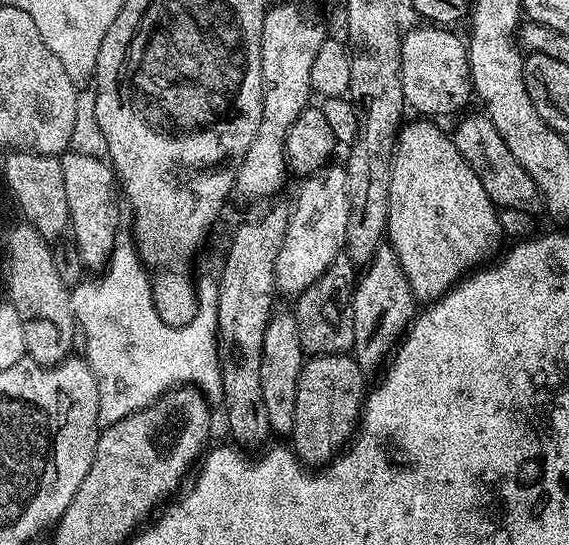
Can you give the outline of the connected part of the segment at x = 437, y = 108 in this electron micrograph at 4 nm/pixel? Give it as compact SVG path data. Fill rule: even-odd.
M422 25L402 35L400 81L406 106L422 117L457 116L462 106L472 99L470 86L470 52L465 38L446 25Z

